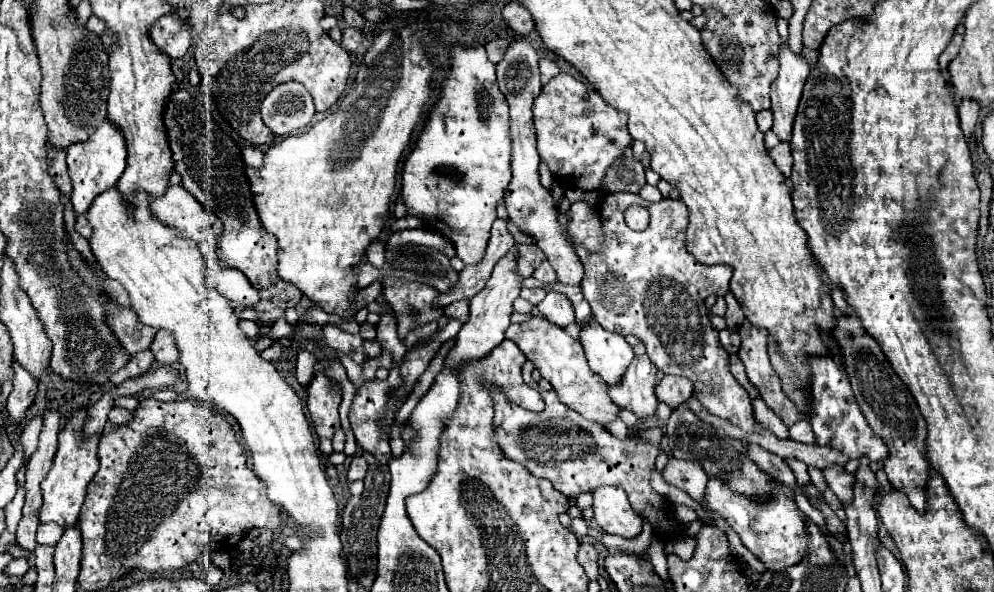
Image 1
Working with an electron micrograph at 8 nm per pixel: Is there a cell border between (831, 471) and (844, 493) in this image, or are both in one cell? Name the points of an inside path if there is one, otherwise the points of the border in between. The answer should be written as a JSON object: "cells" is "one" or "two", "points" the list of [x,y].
{"cells":"one","points":[[840,489]]}

